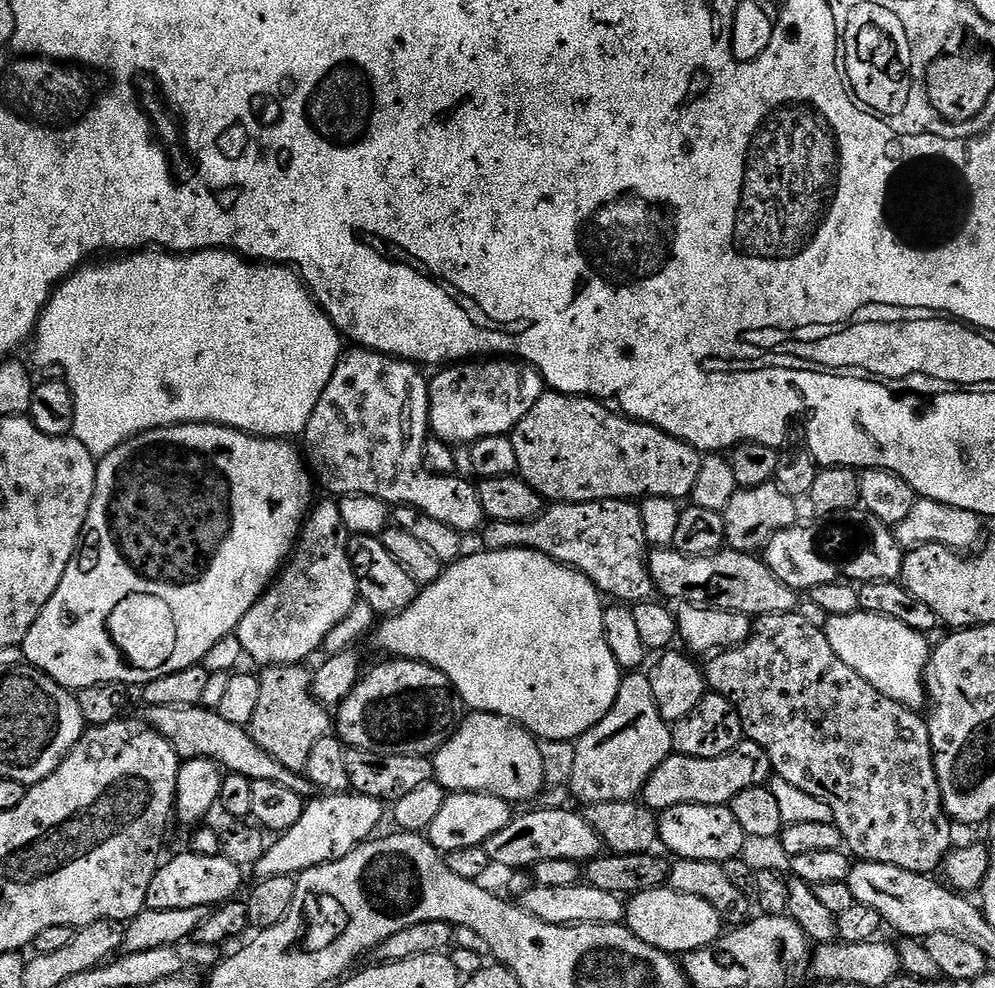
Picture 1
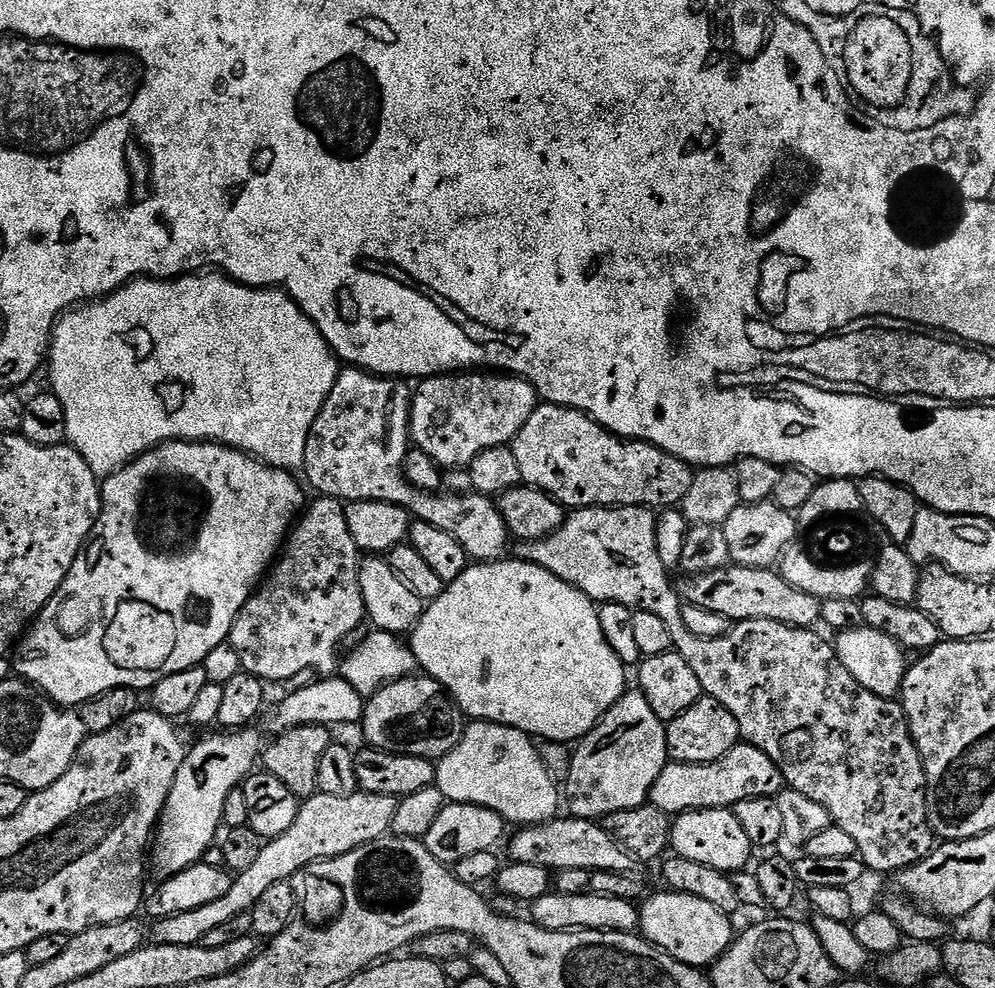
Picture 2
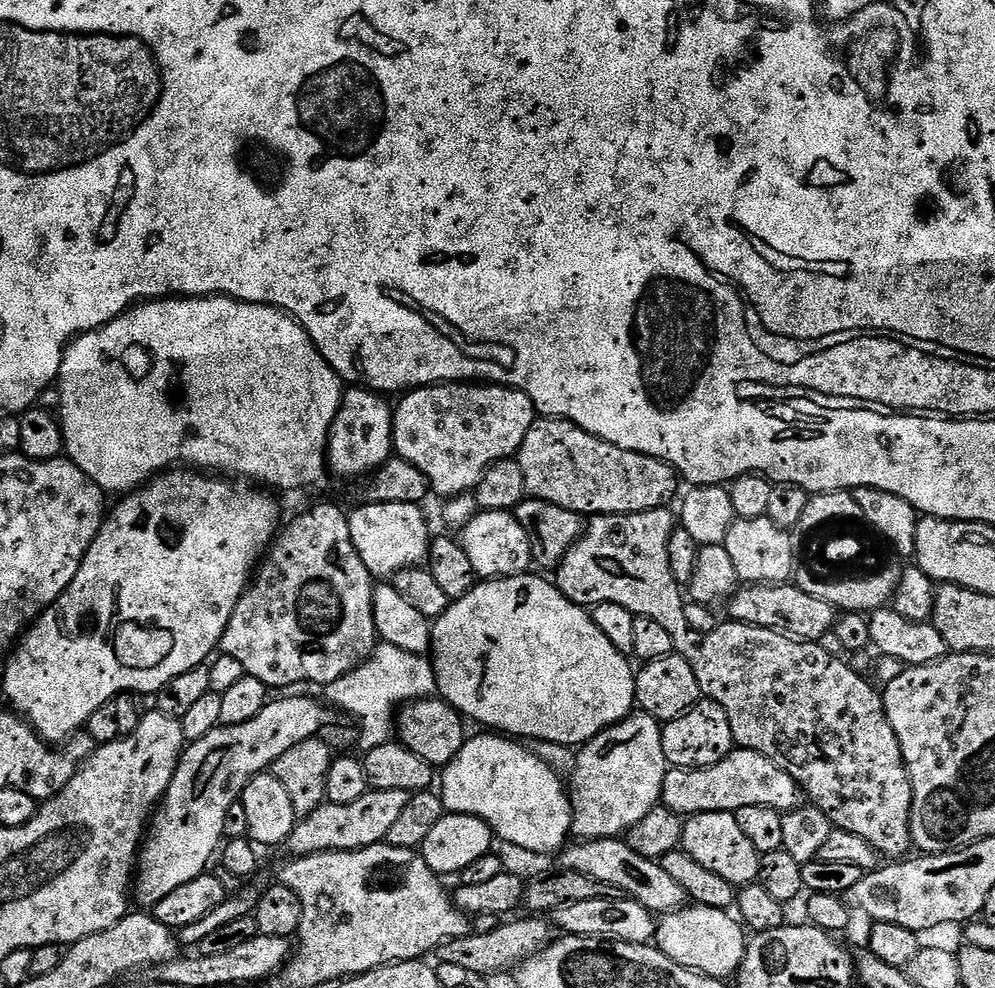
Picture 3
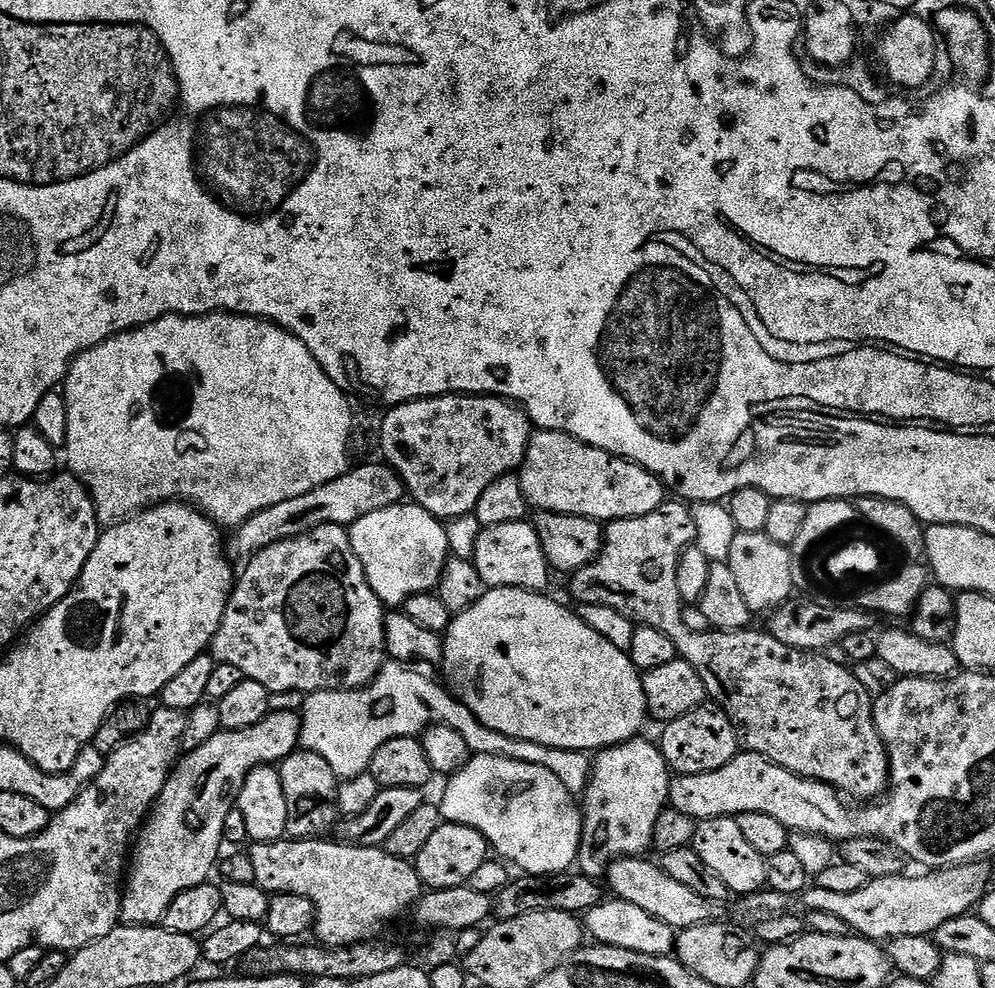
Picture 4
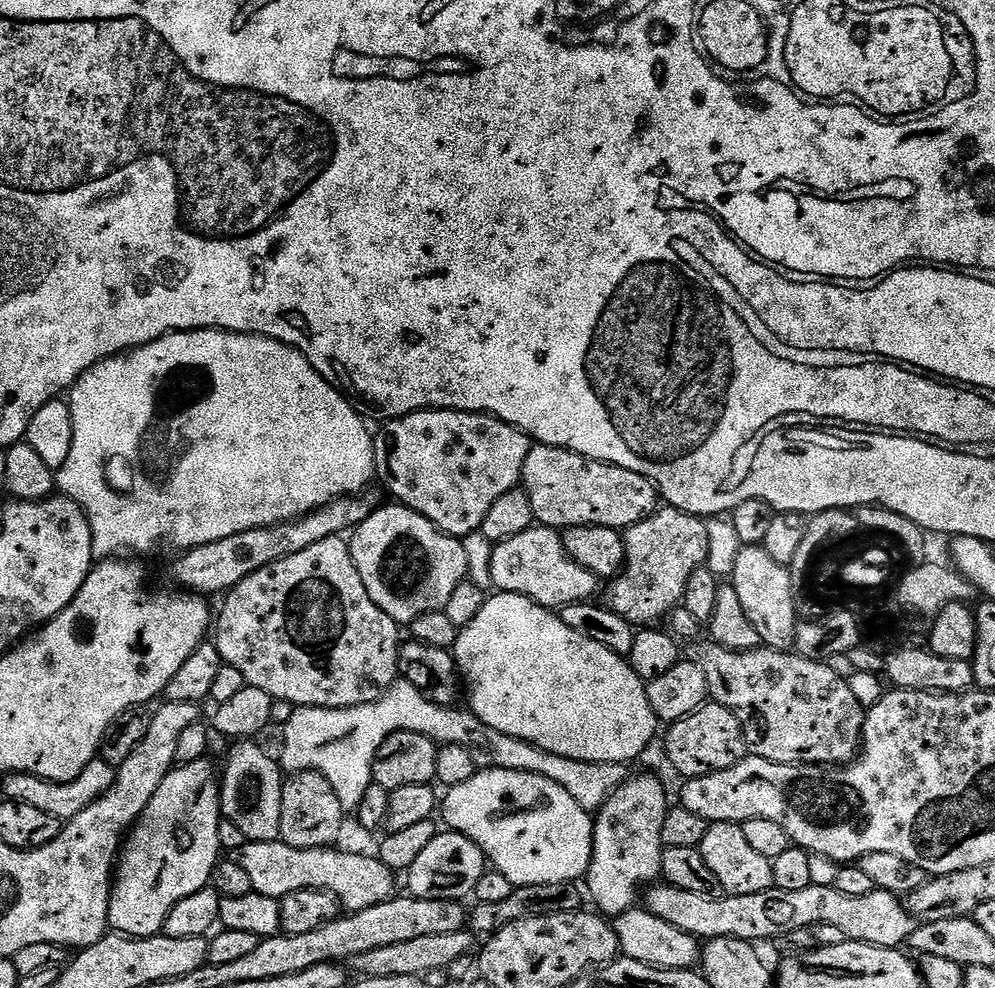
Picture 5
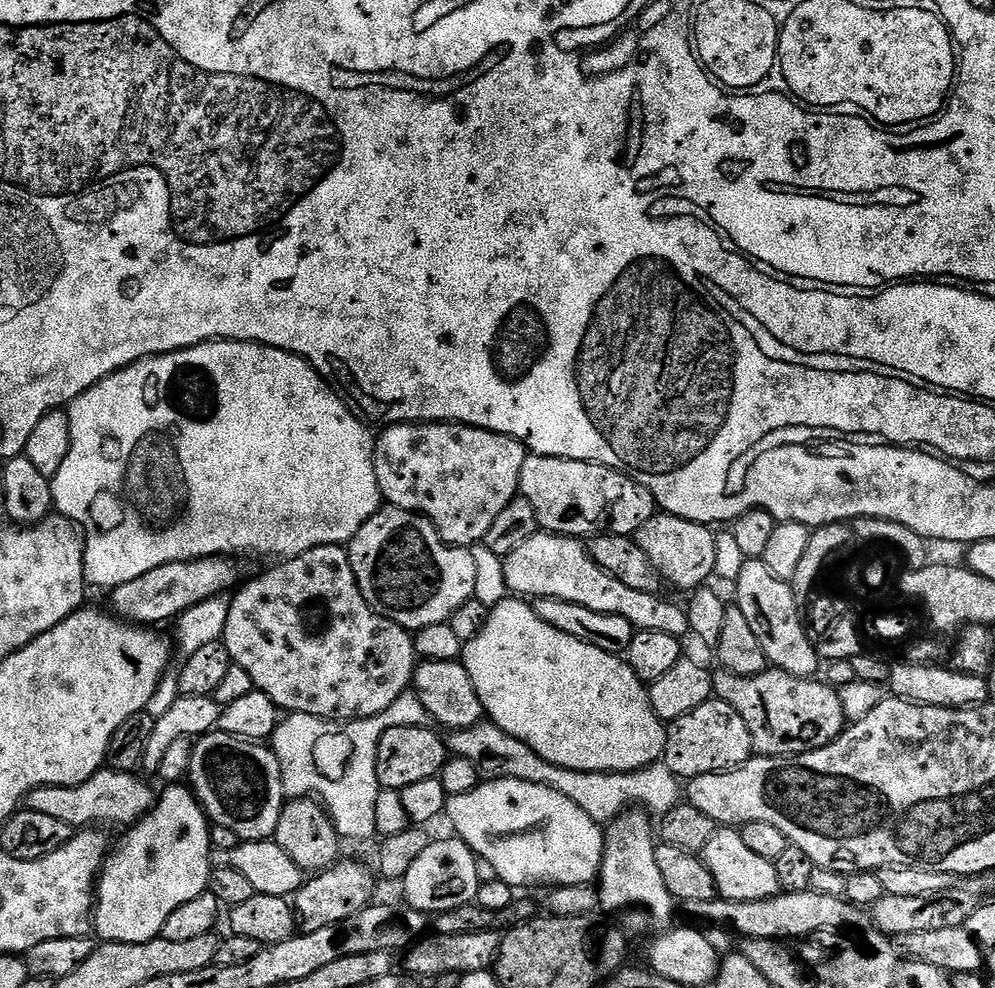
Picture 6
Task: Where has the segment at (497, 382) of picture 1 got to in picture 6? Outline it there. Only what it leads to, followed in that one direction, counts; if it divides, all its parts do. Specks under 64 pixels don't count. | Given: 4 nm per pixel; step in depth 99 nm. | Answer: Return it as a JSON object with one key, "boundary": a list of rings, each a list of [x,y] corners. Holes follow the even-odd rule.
{"boundary":[[[451,422],[389,424],[381,432],[384,433],[374,440],[374,466],[381,497],[393,508],[426,517],[448,544],[473,546],[481,543],[494,518],[498,518],[498,514],[502,514],[519,493],[526,449],[514,438],[485,428]]]}

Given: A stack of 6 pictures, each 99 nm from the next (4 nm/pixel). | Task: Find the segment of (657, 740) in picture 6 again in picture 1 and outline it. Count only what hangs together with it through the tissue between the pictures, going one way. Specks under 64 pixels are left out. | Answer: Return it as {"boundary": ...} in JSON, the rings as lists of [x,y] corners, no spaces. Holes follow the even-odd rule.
{"boundary":[[[529,548],[498,550],[497,552],[479,551],[473,556],[465,554],[452,564],[447,565],[444,573],[438,578],[438,582],[423,585],[416,593],[415,602],[404,612],[381,619],[374,632],[377,646],[382,651],[389,652],[387,654],[389,657],[420,660],[423,664],[429,664],[431,668],[437,668],[448,679],[455,695],[463,703],[465,700],[472,712],[489,712],[495,716],[512,720],[541,741],[575,741],[590,731],[595,724],[602,722],[602,718],[608,713],[610,706],[614,706],[614,698],[618,698],[618,686],[622,679],[622,669],[618,666],[614,654],[610,654],[610,646],[606,646],[604,641],[602,614],[606,604],[602,599],[602,593],[590,582],[590,578],[586,578],[578,570],[568,567],[567,564],[559,564],[557,560],[541,552],[535,552]]]}

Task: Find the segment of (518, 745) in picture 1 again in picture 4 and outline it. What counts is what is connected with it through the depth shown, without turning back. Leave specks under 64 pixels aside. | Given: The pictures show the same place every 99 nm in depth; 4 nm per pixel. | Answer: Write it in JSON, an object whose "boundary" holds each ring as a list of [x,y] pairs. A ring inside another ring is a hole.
{"boundary":[[[477,756],[462,766],[454,775],[447,777],[444,797],[438,800],[441,817],[447,823],[470,826],[486,838],[489,849],[501,861],[517,864],[521,873],[530,876],[553,876],[569,871],[577,863],[582,838],[581,805],[577,797],[562,786],[558,774],[550,774],[546,766],[534,766],[530,762],[518,762],[514,758],[501,756]]]}

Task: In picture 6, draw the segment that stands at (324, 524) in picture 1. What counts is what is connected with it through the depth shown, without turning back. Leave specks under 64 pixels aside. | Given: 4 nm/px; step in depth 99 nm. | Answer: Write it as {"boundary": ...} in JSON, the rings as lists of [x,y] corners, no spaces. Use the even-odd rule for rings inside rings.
{"boundary":[[[339,544],[318,546],[314,550],[306,550],[300,556],[293,556],[277,564],[280,564],[277,568],[272,568],[269,572],[254,577],[249,584],[247,582],[241,583],[235,589],[235,592],[237,591],[236,597],[231,597],[228,600],[228,613],[226,614],[226,626],[222,639],[226,650],[230,650],[232,663],[242,666],[242,670],[246,670],[246,674],[250,674],[253,689],[269,696],[276,703],[277,708],[285,713],[310,714],[314,718],[337,722],[365,720],[371,716],[382,714],[382,710],[394,706],[394,702],[398,702],[400,695],[409,691],[412,683],[412,672],[418,663],[416,641],[409,629],[398,626],[392,620],[387,620],[386,617],[378,614],[368,605],[358,582],[354,578],[354,570],[350,566],[347,547]]]}

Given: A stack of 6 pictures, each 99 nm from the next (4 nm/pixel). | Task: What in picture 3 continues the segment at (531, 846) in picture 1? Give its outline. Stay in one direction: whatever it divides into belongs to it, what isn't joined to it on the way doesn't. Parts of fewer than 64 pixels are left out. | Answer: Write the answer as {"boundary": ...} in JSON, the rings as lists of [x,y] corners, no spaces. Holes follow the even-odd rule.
{"boundary":[[[627,839],[572,842],[559,853],[558,859],[560,859],[559,867],[578,870],[578,874],[614,886],[625,897],[637,900],[642,906],[646,906],[646,910],[650,913],[667,914],[685,907],[686,897],[682,886],[677,886],[670,878],[670,874],[662,870],[660,861],[642,858],[642,854],[634,854]]]}

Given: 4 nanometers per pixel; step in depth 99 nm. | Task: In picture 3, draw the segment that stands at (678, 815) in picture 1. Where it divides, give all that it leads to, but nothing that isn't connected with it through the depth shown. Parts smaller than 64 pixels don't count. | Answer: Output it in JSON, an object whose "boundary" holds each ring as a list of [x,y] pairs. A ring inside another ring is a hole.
{"boundary":[[[711,812],[710,814],[694,814],[684,821],[682,834],[682,851],[690,854],[706,870],[726,878],[726,882],[737,886],[755,884],[760,878],[760,858],[758,850],[742,834],[735,815],[731,812]]]}

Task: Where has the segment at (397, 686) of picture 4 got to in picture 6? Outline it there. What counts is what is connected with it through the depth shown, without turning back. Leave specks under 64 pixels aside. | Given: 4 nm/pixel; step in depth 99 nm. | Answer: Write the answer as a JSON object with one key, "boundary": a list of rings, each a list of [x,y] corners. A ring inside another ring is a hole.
{"boundary":[[[412,690],[402,693],[398,702],[382,710],[382,714],[365,720],[337,722],[297,712],[285,715],[270,741],[278,758],[285,797],[319,800],[345,841],[373,839],[376,836],[374,802],[378,802],[382,790],[376,777],[378,742],[386,730],[415,724],[424,726],[429,720],[427,710]],[[481,722],[473,728],[453,731],[451,736],[451,751],[474,762],[484,780],[518,778],[522,782],[538,782],[542,786],[550,786],[558,790],[558,794],[566,794],[566,798],[578,802],[578,806],[582,806],[582,810],[586,810],[586,814],[590,814],[590,818],[594,818],[594,822],[601,826],[611,824],[617,816],[630,808],[639,806],[649,813],[663,814],[682,800],[682,781],[663,762],[633,772],[579,772],[546,762],[546,758],[534,754],[526,742],[518,742],[518,738],[506,734],[506,730],[491,722]]]}

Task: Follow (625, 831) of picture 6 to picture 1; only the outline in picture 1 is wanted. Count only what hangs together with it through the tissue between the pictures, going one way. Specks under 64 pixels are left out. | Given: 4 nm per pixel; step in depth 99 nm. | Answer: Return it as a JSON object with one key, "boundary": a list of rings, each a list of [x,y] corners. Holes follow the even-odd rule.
{"boundary":[[[632,670],[621,679],[618,686],[618,698],[614,706],[590,731],[575,741],[576,757],[572,760],[572,792],[581,800],[581,805],[601,804],[602,802],[622,802],[639,797],[644,791],[644,784],[662,766],[667,756],[673,755],[672,730],[658,714],[654,706],[654,693],[650,690],[647,675],[640,670]]]}

